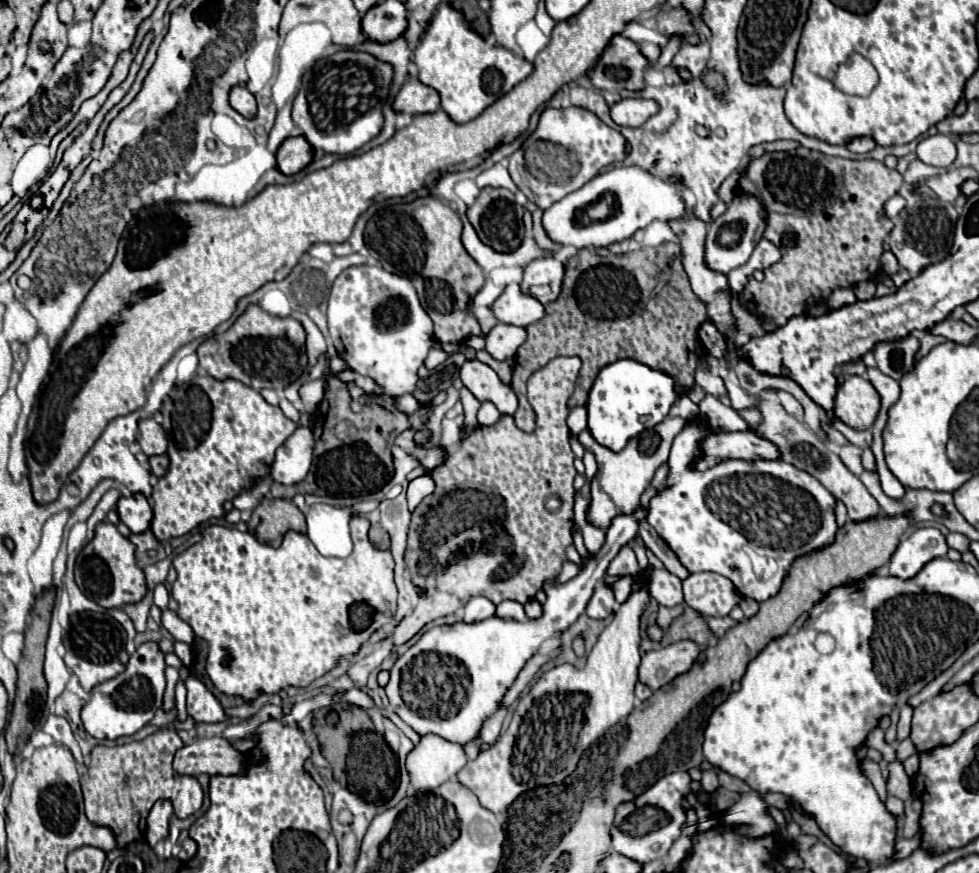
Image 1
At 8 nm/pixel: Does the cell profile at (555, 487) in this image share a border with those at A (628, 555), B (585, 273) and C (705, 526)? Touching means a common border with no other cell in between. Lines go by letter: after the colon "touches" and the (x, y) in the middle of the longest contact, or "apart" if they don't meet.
A: apart
B: touches (568, 399)
C: apart

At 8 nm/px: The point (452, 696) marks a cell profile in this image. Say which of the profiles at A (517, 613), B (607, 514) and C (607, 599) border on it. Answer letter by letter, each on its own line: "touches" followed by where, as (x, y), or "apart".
A: touches (511, 618)
B: touches (621, 514)
C: touches (591, 596)

